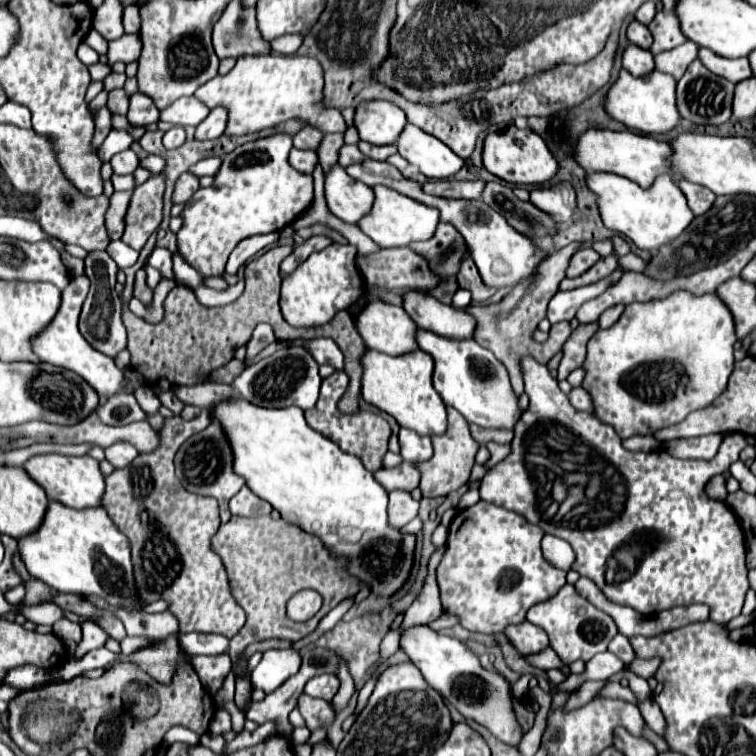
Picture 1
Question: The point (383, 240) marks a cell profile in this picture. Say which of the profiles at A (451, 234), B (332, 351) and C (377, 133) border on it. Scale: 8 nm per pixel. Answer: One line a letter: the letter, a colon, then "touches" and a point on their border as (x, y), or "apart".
A: touches (425, 239)
B: apart
C: apart

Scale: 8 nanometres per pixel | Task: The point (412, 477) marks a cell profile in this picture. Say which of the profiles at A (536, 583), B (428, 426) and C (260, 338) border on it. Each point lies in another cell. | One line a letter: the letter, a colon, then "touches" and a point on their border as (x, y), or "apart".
A: apart
B: apart
C: apart

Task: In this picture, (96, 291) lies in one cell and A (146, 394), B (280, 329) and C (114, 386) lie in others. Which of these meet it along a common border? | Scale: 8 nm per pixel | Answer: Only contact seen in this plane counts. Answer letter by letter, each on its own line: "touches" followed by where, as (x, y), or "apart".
A: apart
B: touches (125, 328)
C: touches (79, 326)

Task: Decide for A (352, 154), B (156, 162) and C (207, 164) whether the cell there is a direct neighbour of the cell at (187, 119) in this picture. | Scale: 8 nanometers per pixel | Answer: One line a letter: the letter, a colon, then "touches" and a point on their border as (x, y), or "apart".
A: apart
B: apart
C: apart

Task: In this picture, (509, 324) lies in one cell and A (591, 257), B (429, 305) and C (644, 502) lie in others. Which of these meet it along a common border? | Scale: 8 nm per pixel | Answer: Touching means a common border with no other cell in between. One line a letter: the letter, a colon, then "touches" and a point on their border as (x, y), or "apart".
A: touches (568, 263)
B: touches (476, 321)
C: touches (521, 367)

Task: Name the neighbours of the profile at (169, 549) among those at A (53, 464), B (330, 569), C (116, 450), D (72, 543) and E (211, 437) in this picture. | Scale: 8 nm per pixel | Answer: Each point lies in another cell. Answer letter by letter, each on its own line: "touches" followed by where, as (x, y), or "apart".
A: touches (103, 493)
B: touches (228, 582)
C: touches (129, 463)
D: touches (130, 554)
E: touches (189, 489)

